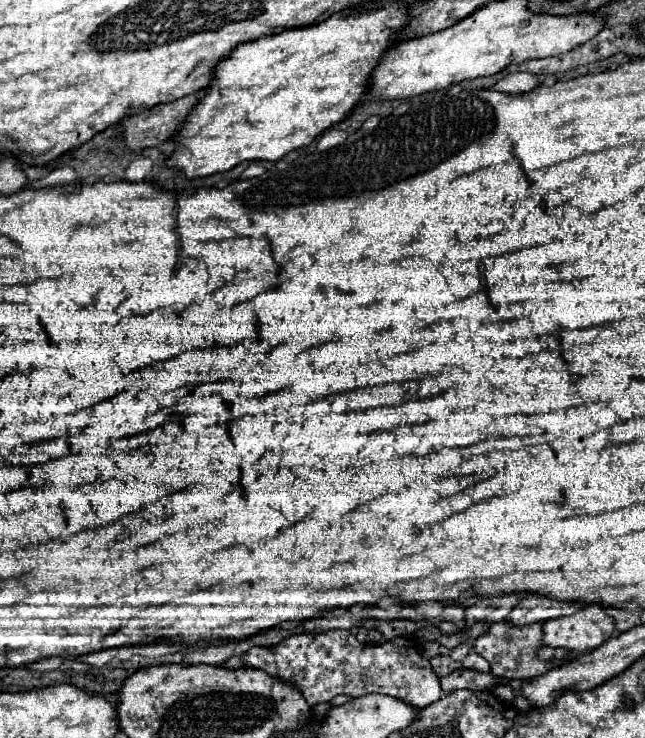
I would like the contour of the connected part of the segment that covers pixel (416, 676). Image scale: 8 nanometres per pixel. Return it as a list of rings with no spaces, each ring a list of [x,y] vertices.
[[[344,630],[296,634],[282,640],[272,650],[260,646],[250,648],[244,654],[244,664],[260,668],[270,676],[278,676],[282,680],[292,682],[304,694],[310,706],[330,702],[336,694],[348,694],[356,698],[370,692],[380,692],[410,702],[418,708],[426,708],[442,698],[440,682],[430,670],[430,664],[404,636],[390,638],[382,646],[370,646],[360,644],[358,640],[354,640],[352,634]]]

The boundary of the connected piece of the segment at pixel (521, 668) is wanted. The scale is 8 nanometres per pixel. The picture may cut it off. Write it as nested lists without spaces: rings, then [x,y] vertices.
[[[496,622],[490,626],[486,634],[476,638],[474,652],[484,656],[492,668],[492,674],[512,680],[532,680],[534,676],[542,676],[548,670],[554,670],[554,666],[560,666],[564,662],[556,660],[540,660],[538,650],[542,648],[542,626],[544,624],[526,624],[526,628],[514,628],[510,622]]]

